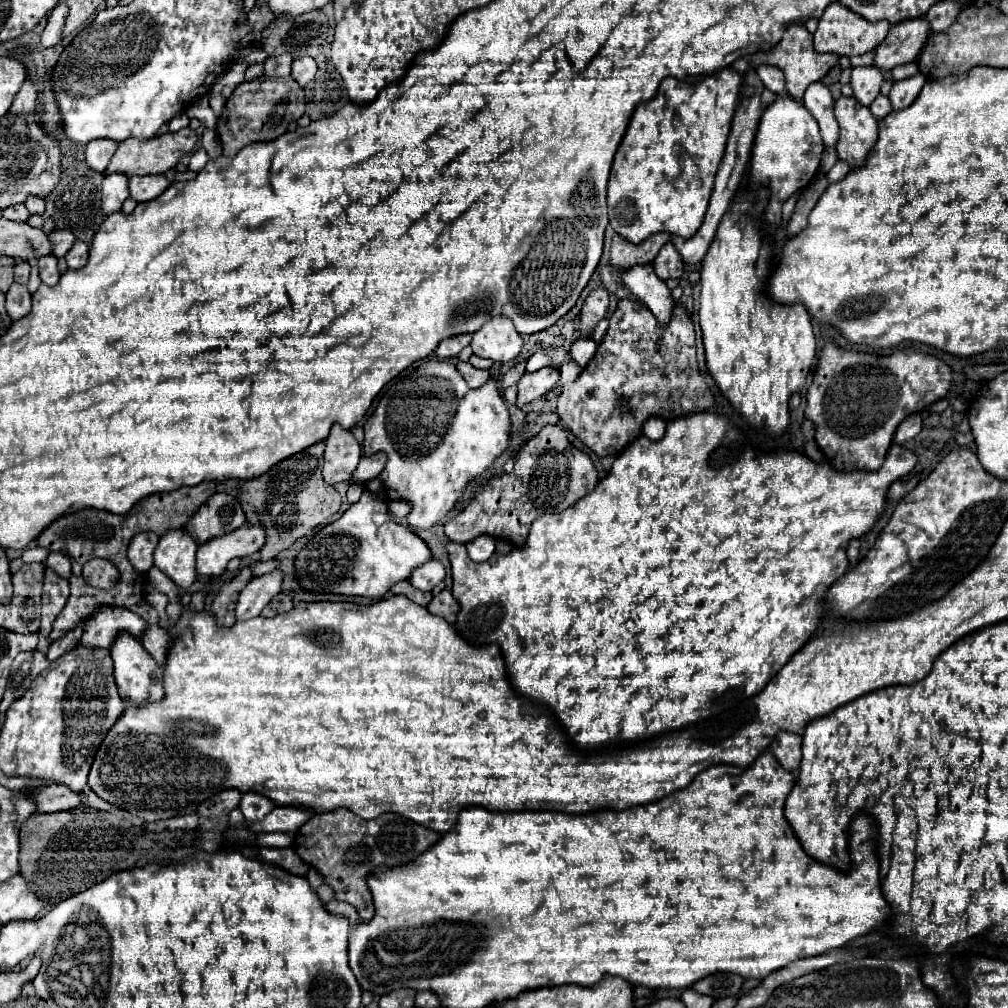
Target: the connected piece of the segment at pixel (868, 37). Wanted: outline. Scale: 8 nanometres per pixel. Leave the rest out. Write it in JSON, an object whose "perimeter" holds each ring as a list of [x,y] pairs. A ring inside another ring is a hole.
{"perimeter":[[[833,2],[825,8],[823,16],[819,18],[819,26],[815,36],[815,50],[817,52],[835,52],[839,56],[857,56],[857,54],[865,54],[871,52],[875,46],[879,46],[887,32],[889,32],[891,24],[879,20],[879,22],[869,22],[863,16],[851,12],[847,6],[843,6],[841,2]]]}

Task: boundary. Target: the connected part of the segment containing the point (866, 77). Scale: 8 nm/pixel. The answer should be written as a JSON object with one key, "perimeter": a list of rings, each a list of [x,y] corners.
{"perimeter":[[[875,66],[853,68],[853,76],[851,76],[853,96],[863,106],[871,106],[871,102],[879,96],[881,84],[883,84],[883,74],[879,68],[875,68]]]}

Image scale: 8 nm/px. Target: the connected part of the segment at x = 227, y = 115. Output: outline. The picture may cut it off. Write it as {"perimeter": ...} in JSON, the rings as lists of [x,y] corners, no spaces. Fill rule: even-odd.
{"perimeter":[[[293,78],[257,80],[251,86],[253,92],[241,92],[241,88],[235,88],[233,94],[227,98],[223,114],[217,120],[217,134],[219,140],[223,138],[221,144],[225,156],[235,156],[247,144],[269,142],[279,138],[281,134],[285,134],[289,122],[305,114],[305,94]]]}

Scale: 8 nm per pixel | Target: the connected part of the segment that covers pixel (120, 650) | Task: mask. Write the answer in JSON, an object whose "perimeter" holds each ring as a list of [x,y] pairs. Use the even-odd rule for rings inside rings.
{"perimeter":[[[119,632],[113,646],[109,648],[109,654],[113,660],[113,676],[119,686],[121,698],[125,700],[131,698],[131,702],[139,702],[139,704],[155,702],[163,698],[163,670],[133,634]]]}

